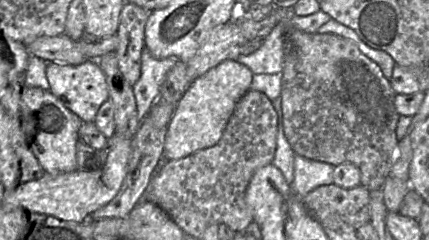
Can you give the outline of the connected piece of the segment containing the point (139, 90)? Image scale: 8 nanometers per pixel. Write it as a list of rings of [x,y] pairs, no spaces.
[[[144,46],[141,53],[141,73],[133,85],[133,93],[140,125],[161,93],[167,74],[178,61],[176,57],[158,59]]]

